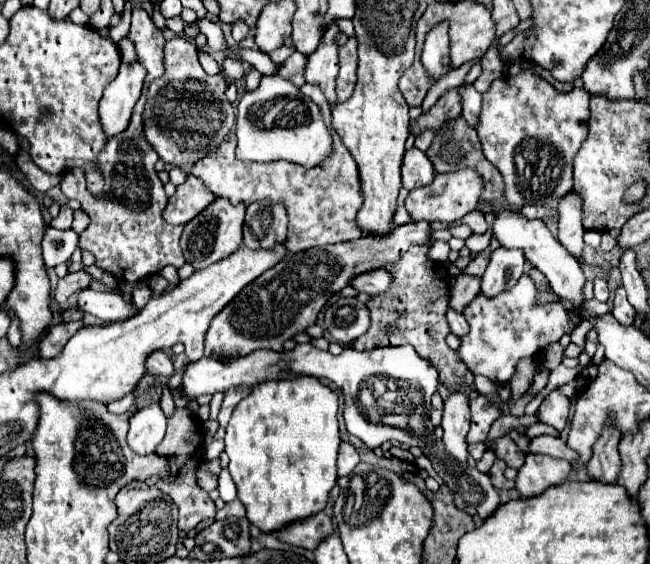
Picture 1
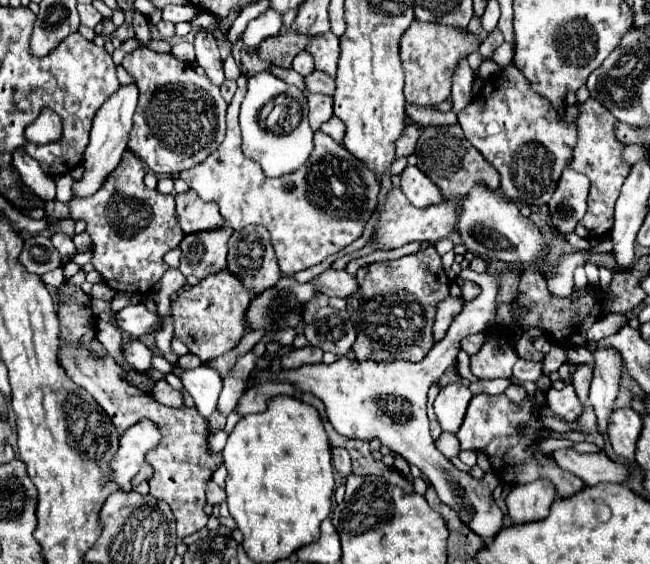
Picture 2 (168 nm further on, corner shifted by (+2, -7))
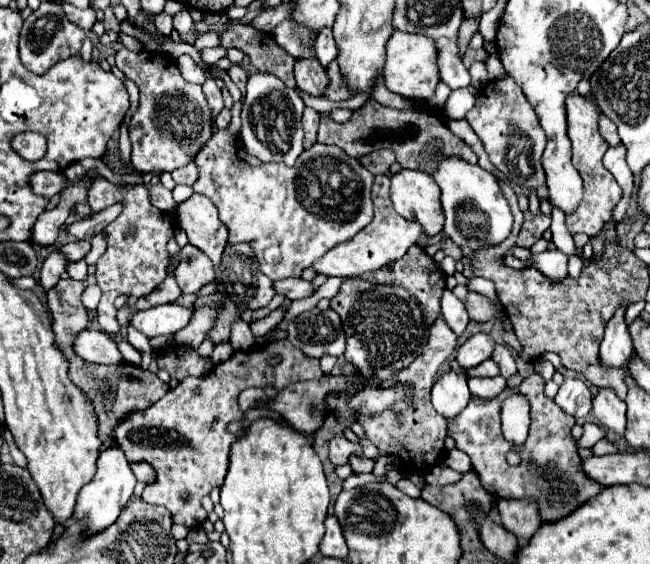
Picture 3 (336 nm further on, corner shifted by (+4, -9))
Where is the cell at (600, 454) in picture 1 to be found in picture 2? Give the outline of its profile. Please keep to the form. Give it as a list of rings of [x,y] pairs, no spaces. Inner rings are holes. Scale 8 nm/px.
[[[599,345],[593,351],[593,383],[591,383],[591,405],[597,413],[599,431],[607,431],[607,419],[615,407],[619,379],[623,373],[623,359],[613,347]]]

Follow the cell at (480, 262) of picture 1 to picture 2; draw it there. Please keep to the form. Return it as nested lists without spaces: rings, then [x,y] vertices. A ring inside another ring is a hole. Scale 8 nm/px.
[[[457,279],[455,281],[459,287],[461,287],[461,291],[463,291],[463,297],[465,297],[465,301],[469,301],[469,299],[475,299],[477,295],[479,295],[479,287],[473,283],[473,281],[465,281],[465,279]]]

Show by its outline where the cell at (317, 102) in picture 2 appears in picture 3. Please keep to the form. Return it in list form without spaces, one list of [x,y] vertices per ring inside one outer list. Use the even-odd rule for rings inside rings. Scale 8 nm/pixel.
[[[307,107],[303,111],[303,129],[305,129],[305,141],[303,141],[303,145],[305,145],[305,149],[309,149],[315,143],[319,121],[321,121],[321,115],[315,109]]]

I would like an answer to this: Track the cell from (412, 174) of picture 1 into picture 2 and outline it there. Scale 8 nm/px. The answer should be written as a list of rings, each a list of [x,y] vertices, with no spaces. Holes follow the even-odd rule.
[[[405,167],[401,173],[401,191],[419,209],[439,205],[443,201],[441,189],[427,179],[417,167]]]

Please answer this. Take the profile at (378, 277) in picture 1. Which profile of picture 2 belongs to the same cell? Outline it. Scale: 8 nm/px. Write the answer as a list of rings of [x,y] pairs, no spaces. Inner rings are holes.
[[[327,269],[319,277],[313,277],[309,283],[327,297],[345,299],[347,295],[351,295],[351,291],[355,291],[355,277],[345,271],[335,271],[335,269]]]

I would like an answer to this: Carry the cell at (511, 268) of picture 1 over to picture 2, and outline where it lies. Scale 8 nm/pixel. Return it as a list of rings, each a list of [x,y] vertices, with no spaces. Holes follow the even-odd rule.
[[[469,267],[464,268],[458,276],[465,280],[475,281],[481,287],[481,295],[463,305],[463,311],[451,323],[443,341],[435,343],[427,357],[419,363],[375,363],[375,361],[357,361],[349,357],[337,359],[333,365],[317,363],[299,367],[295,371],[281,371],[277,377],[271,371],[257,375],[257,383],[263,381],[289,381],[295,385],[299,393],[313,393],[325,405],[327,419],[335,427],[337,433],[353,439],[371,441],[377,437],[381,445],[389,447],[393,453],[405,457],[411,465],[415,465],[423,475],[427,475],[429,483],[435,487],[439,499],[459,513],[459,519],[477,533],[485,543],[491,543],[493,537],[503,529],[503,513],[493,501],[493,489],[499,485],[499,479],[493,471],[485,473],[483,479],[473,479],[465,471],[453,467],[453,463],[441,455],[429,435],[429,419],[425,413],[427,405],[427,389],[435,383],[451,365],[455,365],[459,353],[459,341],[467,335],[485,331],[491,323],[495,323],[495,301],[499,295],[501,273],[477,273]]]

